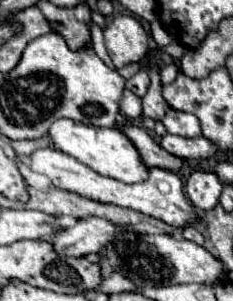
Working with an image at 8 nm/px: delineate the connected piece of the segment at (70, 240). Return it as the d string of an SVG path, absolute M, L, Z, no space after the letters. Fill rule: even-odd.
M83 218L75 226L67 226L49 240L53 250L63 256L87 256L97 254L103 246L115 240L115 224L101 218Z

